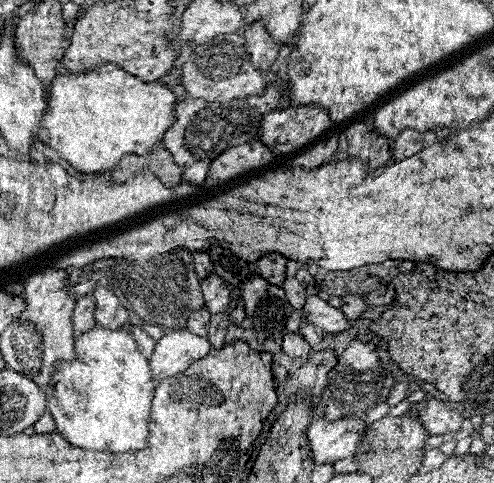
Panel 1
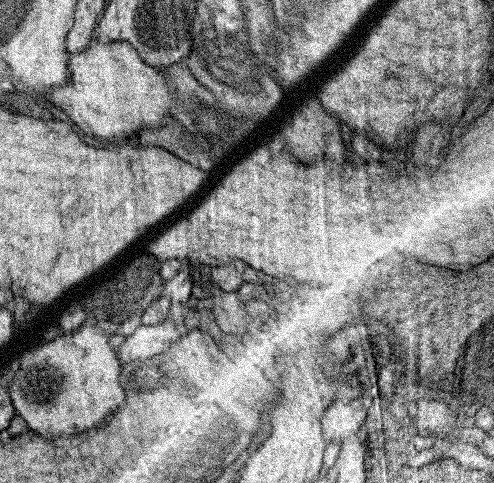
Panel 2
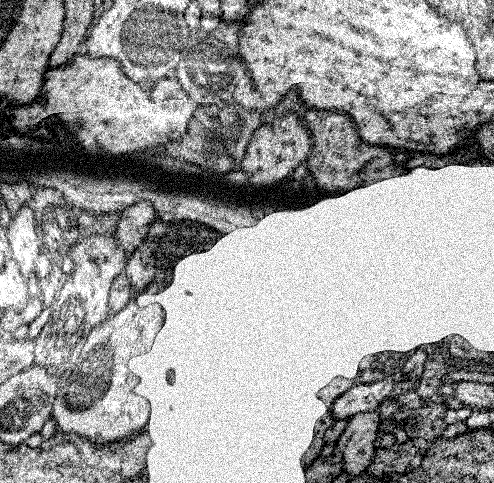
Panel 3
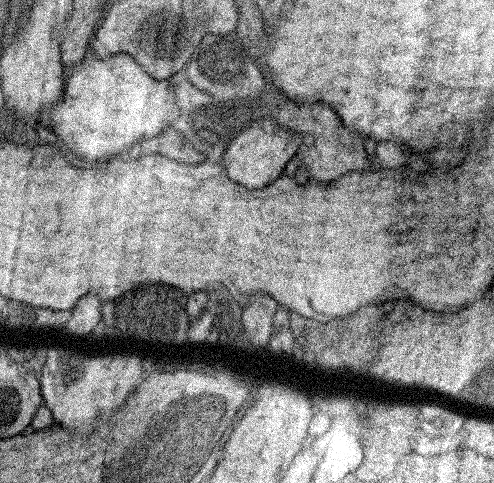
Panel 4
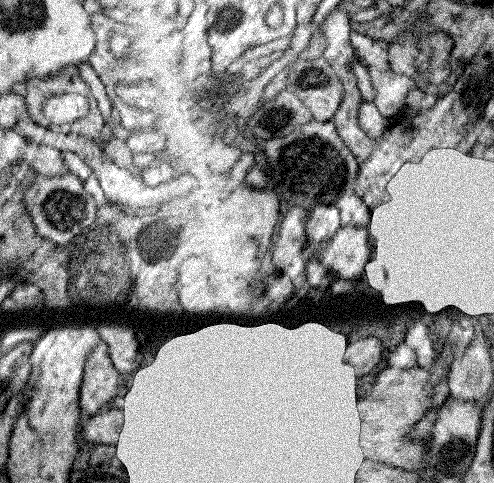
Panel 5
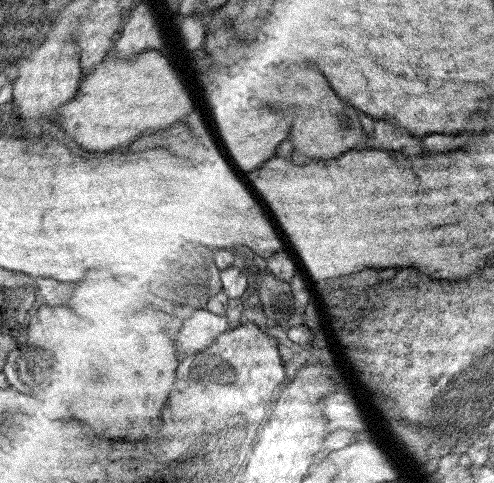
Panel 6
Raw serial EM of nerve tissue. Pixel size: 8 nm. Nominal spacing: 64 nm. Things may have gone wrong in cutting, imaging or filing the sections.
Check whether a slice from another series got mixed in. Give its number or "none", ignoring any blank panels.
5

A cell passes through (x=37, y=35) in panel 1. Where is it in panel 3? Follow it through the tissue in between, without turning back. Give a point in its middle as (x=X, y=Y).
(x=79, y=5)

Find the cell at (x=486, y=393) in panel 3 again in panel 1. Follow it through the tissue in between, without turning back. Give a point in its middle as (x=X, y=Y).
(x=438, y=419)

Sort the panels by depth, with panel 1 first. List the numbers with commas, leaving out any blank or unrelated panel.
1, 6, 4, 2, 3

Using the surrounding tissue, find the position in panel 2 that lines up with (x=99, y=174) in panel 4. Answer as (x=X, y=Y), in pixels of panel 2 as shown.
(x=112, y=156)

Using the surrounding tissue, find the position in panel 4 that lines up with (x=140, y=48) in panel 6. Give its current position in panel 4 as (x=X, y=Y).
(x=115, y=52)

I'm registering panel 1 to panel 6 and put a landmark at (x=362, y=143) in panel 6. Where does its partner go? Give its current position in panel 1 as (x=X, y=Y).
(x=340, y=154)

